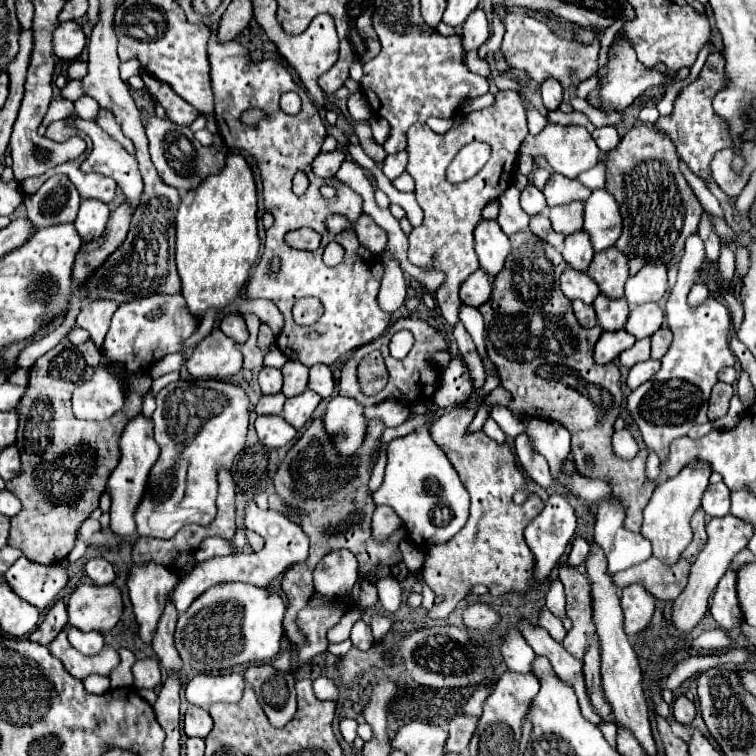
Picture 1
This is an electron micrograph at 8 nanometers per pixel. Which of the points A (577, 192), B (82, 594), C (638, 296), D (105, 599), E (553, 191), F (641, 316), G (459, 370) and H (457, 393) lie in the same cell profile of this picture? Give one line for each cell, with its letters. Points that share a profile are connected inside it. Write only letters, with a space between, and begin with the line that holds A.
A E
B D
C
F
G H

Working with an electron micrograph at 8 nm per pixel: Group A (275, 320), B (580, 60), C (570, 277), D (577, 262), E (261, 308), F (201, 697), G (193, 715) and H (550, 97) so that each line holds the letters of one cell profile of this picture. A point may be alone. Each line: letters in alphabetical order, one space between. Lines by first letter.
A E
B
C
D
F
G
H

